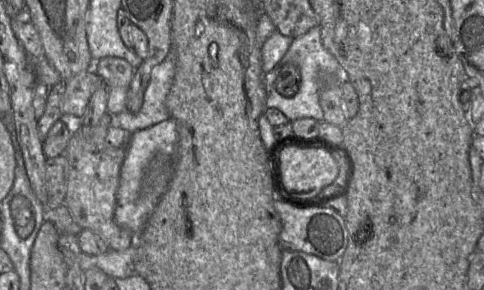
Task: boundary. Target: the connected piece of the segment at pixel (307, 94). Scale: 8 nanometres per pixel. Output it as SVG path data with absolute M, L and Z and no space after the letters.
M319 26L311 28L307 33L294 38L288 51L278 63L279 67L285 64L293 64L302 73L302 82L299 91L292 98L280 95L274 86L267 96L266 108L280 110L289 120L289 123L302 118L312 118L319 122L324 121L323 110L320 105L320 96L323 89L340 86L346 82L346 72L336 58L329 53L322 44L321 29Z

